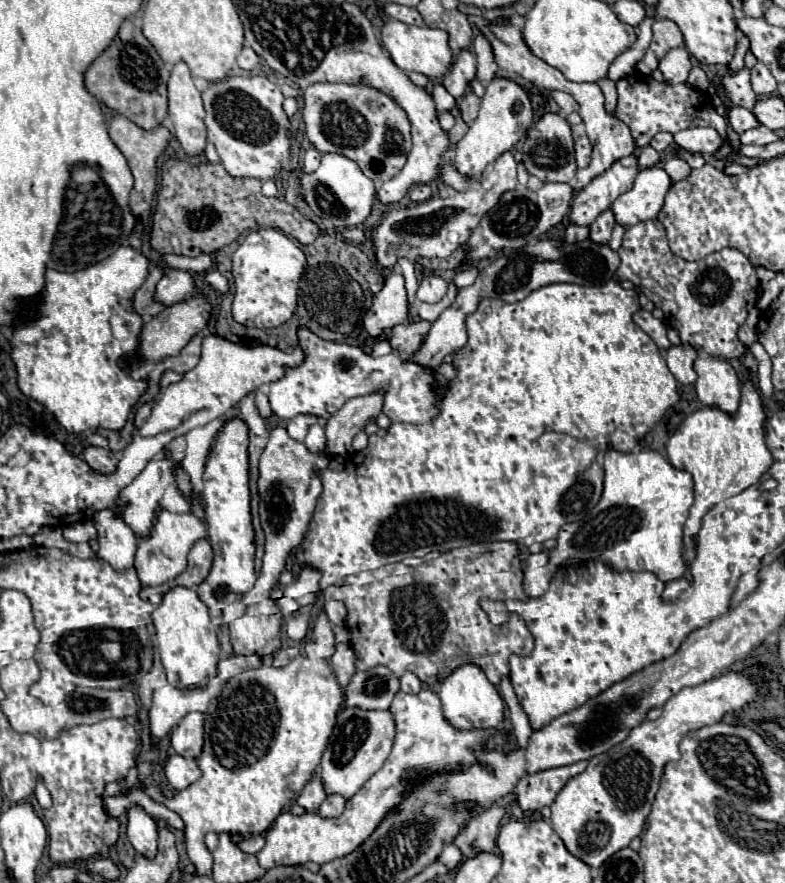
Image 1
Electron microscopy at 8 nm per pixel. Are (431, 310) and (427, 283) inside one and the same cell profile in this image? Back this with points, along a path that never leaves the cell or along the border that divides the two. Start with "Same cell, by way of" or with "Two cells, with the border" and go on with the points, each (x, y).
Two cells, with the border (422, 303), (426, 302), (429, 304), (434, 304), (435, 302), (439, 302), (441, 298), (444, 298), (448, 290), (449, 280)

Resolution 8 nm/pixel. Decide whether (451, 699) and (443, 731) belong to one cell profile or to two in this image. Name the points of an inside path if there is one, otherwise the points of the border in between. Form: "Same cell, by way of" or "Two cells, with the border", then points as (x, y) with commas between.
Two cells, with the border (438, 693), (442, 704), (443, 714), (445, 715), (445, 718), (455, 728), (466, 731), (498, 730)

